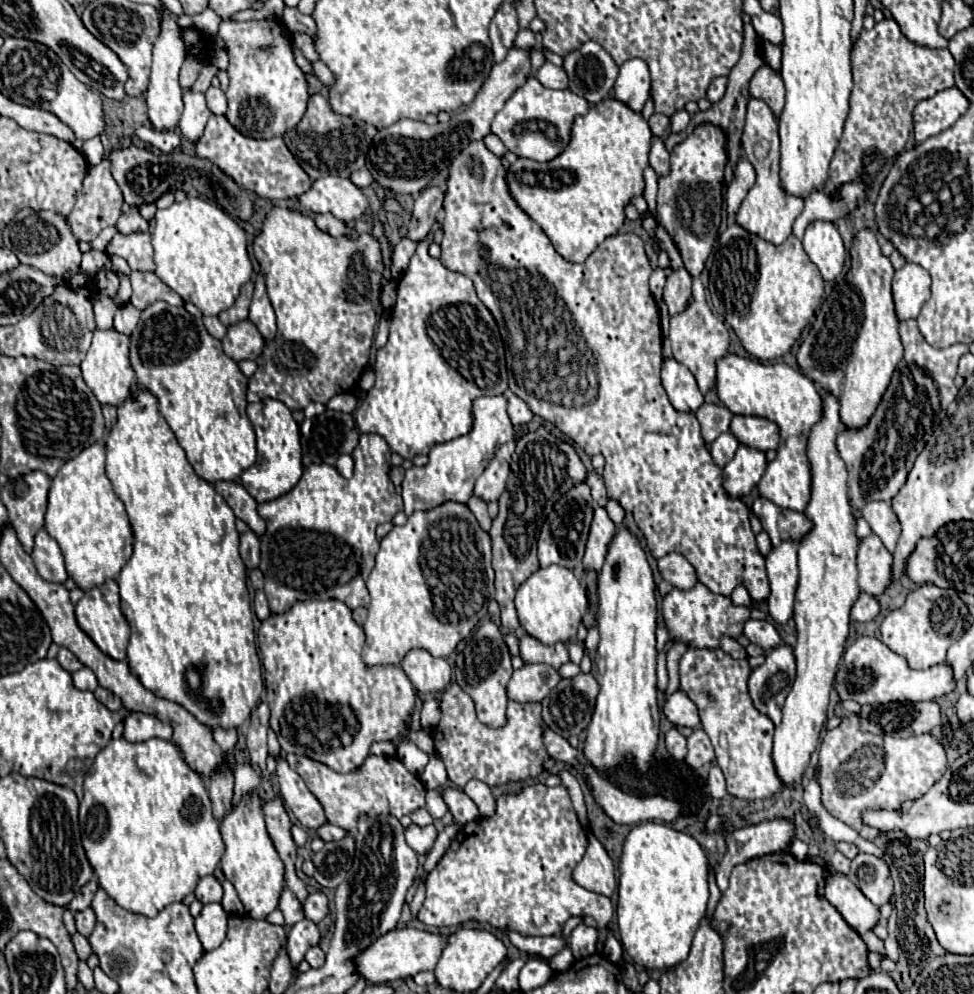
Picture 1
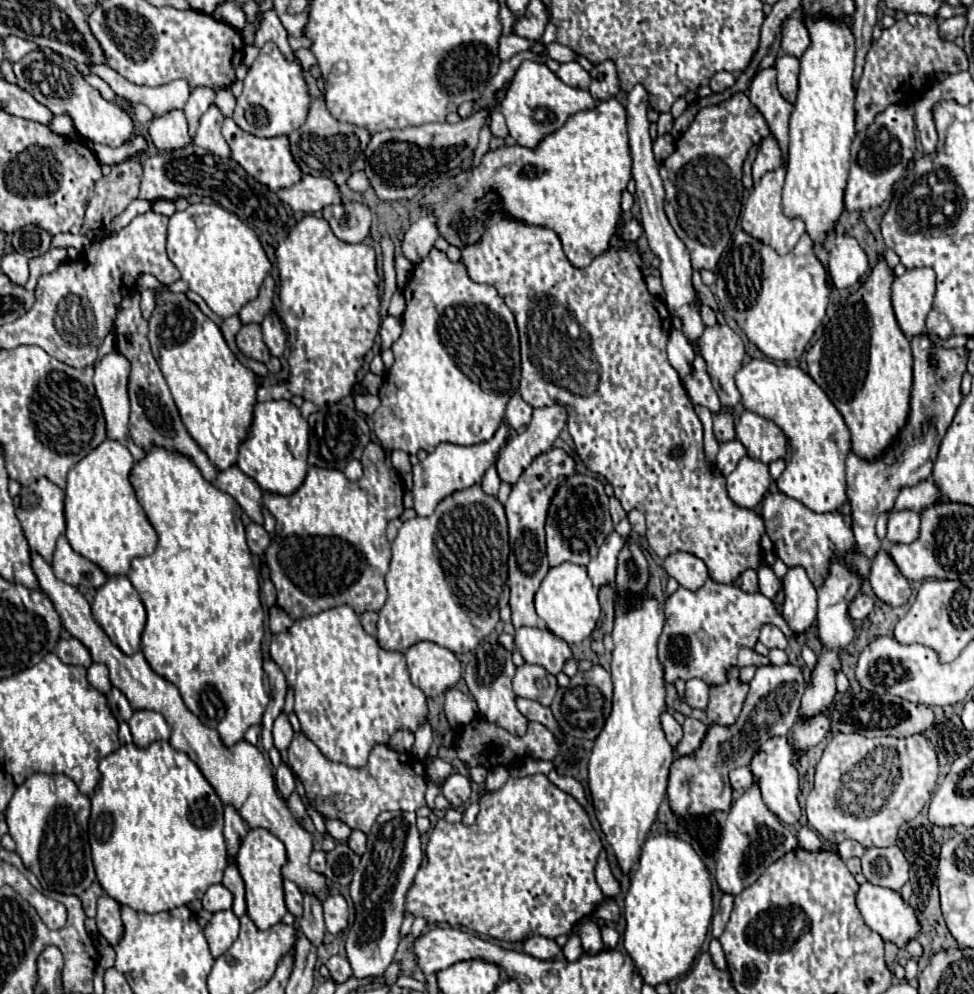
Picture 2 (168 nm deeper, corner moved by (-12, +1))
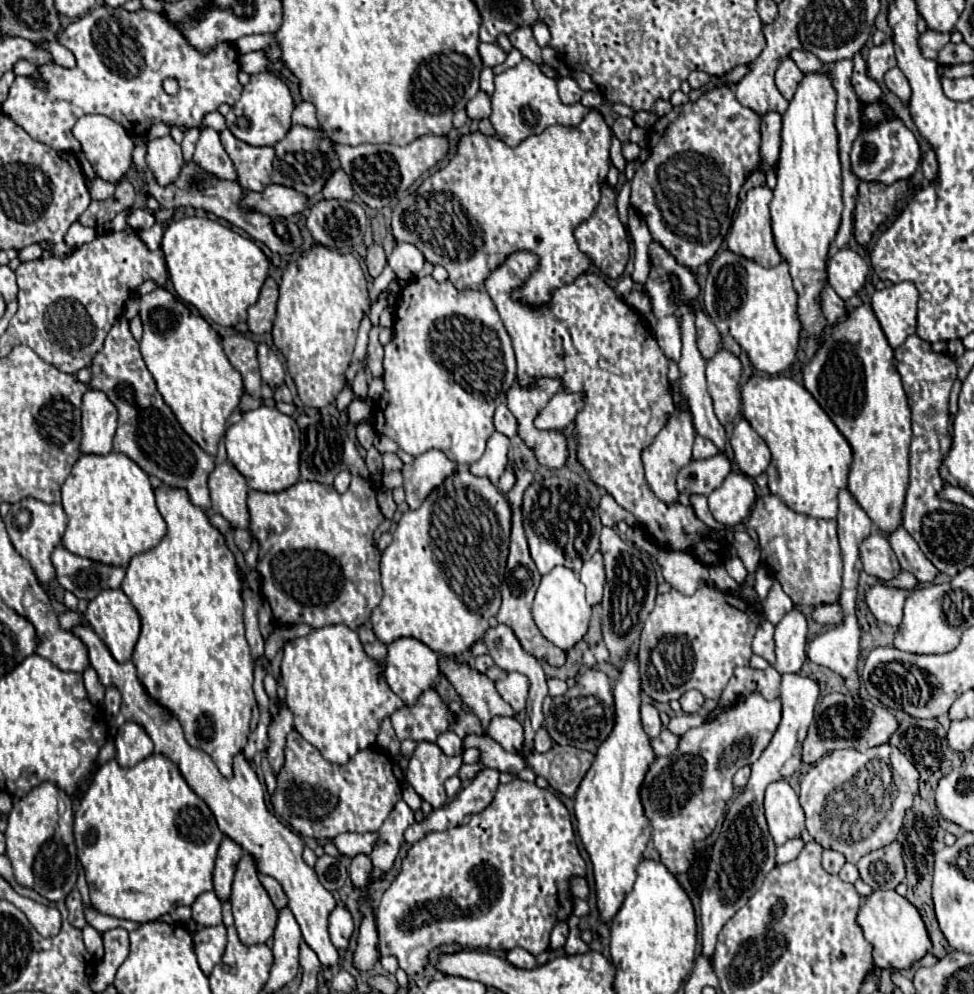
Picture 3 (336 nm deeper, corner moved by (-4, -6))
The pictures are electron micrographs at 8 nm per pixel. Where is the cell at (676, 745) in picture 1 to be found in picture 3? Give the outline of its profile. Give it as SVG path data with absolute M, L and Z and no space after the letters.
M643 703L643 705L641 705L641 721L643 721L645 733L647 733L651 739L655 739L655 737L661 733L661 729L663 729L661 719L659 719L659 711L657 711L653 705L649 705L649 703Z

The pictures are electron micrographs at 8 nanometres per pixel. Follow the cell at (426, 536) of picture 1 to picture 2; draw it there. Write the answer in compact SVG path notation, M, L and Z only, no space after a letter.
M479 484L453 492L443 498L431 516L415 516L399 528L393 540L391 568L385 576L389 598L379 612L377 640L387 650L405 652L421 640L431 640L451 652L471 652L485 636L489 636L499 622L497 598L507 584L507 556L509 532L507 516L497 496L485 496Z

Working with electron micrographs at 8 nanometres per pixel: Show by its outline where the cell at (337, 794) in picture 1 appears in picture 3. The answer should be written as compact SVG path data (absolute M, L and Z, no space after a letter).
M295 729L287 735L285 765L277 775L277 791L271 803L277 815L303 837L327 841L349 831L377 831L397 801L401 801L401 783L393 773L393 761L377 747L359 751L347 765L333 765Z

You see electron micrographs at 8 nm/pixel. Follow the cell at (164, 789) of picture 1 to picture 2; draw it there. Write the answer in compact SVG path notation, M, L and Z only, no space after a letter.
M165 740L153 742L149 748L123 744L99 762L99 770L103 778L91 798L89 844L97 880L111 898L137 912L157 914L189 904L191 900L201 900L209 886L221 882L227 866L223 806L197 764L185 752L177 752Z

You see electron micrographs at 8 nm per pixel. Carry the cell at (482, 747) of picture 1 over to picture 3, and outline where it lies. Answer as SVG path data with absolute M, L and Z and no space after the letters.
M541 727L535 735L535 751L537 753L547 753L551 749L551 745L553 745L553 741L549 739L549 733L545 731L545 727Z

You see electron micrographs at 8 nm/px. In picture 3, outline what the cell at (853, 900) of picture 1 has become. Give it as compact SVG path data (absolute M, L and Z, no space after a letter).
M873 891L865 897L857 915L857 925L863 929L865 939L873 945L873 959L881 969L905 969L919 961L931 947L919 911L895 891Z

